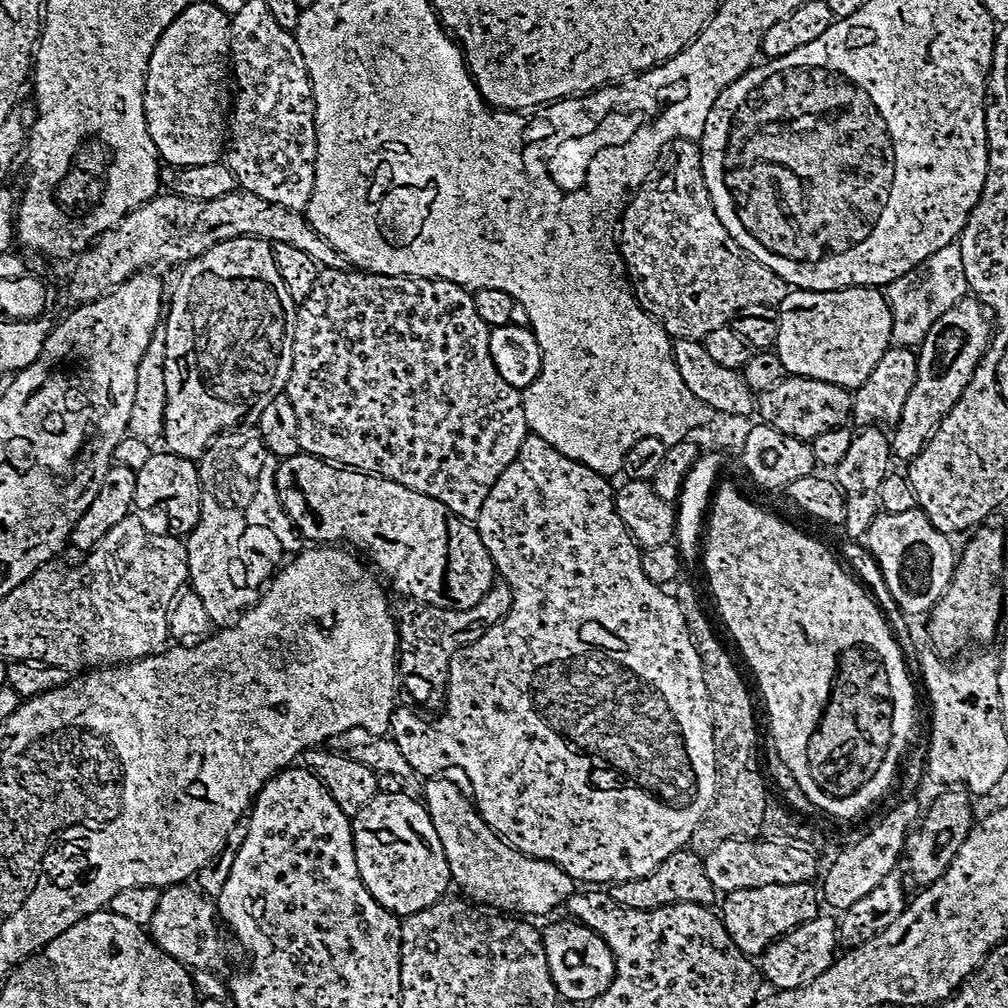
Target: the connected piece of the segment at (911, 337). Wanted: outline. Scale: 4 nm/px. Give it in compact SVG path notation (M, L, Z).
M953 242L934 250L930 258L918 262L906 274L894 278L886 286L886 299L892 319L892 344L898 348L915 349L926 338L926 330L950 310L959 300L965 299L968 292L966 272L962 270L962 250L959 243Z

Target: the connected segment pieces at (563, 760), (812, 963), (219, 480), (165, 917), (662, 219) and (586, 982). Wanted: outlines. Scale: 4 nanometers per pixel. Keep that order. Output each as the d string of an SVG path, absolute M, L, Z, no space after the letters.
M529 435L522 442L522 446L518 450L516 460L510 462L510 466L506 466L506 470L502 470L502 474L498 478L498 482L494 482L494 486L490 490L490 494L486 494L486 502L482 502L482 510L475 518L476 529L482 538L482 542L486 546L486 550L490 554L490 558L496 564L496 571L510 586L512 591L512 608L506 614L506 618L499 620L494 626L490 626L490 630L486 630L486 634L482 634L482 638L478 638L473 644L467 644L466 647L460 648L450 658L450 666L448 667L448 683L446 685L446 699L442 705L440 717L433 724L427 724L423 720L419 711L413 710L411 707L397 707L392 713L392 727L390 736L395 740L398 749L402 752L406 761L409 762L417 776L421 778L432 778L437 774L444 774L448 767L453 764L456 768L461 768L464 771L464 776L468 779L467 787L470 789L471 799L474 801L476 808L480 812L480 817L490 825L495 832L506 841L510 847L517 848L522 854L533 856L539 860L545 860L551 864L557 864L562 868L566 875L574 882L582 883L584 886L611 886L621 884L627 880L634 878L642 878L646 874L650 874L650 870L654 870L654 866L658 866L658 862L662 862L666 858L670 858L670 854L674 854L679 848L685 847L689 843L694 828L698 825L700 819L706 814L708 807L712 805L716 799L716 781L718 779L718 769L716 766L716 747L712 741L712 718L708 710L708 695L706 694L706 682L702 678L702 662L698 658L698 650L696 643L692 641L692 636L688 633L688 623L684 621L684 615L680 609L680 604L676 601L675 595L671 591L665 590L661 585L650 582L650 578L646 578L646 574L642 574L642 566L640 562L640 548L630 533L626 530L626 526L622 526L622 520L618 518L616 513L616 502L614 499L614 488L605 477L599 476L594 470L590 470L590 466L586 466L582 462L572 460L569 456L563 456L558 450L554 450L554 446L550 446L550 442L546 442L541 436Z
M821 914L792 928L786 935L780 936L769 948L762 953L758 960L758 968L763 979L768 980L776 990L800 988L804 984L814 982L818 974L832 965L838 955L838 924L827 914Z
M229 430L220 433L207 450L200 455L198 467L200 470L200 517L194 526L194 530L189 532L186 537L186 547L188 549L188 584L192 591L196 592L202 600L202 605L206 608L206 614L209 615L213 625L220 626L225 622L231 621L240 615L246 608L251 608L260 598L262 589L267 585L268 581L276 575L278 569L285 563L284 556L284 536L293 535L292 519L285 514L283 508L280 507L280 499L276 493L276 466L278 458L267 446L261 442L259 435L248 432L240 432L241 430Z
M187 883L169 884L161 891L158 908L146 928L166 956L174 957L189 969L215 969L215 964L224 956L225 933L215 903Z
M695 139L690 140L674 140L667 148L663 149L659 160L656 161L653 169L648 174L647 180L635 189L636 197L629 199L622 209L622 215L618 220L618 251L621 260L624 261L626 269L626 280L632 289L632 294L636 301L640 303L641 310L647 316L652 316L662 325L668 332L669 337L676 340L699 340L703 341L704 335L715 328L723 328L729 323L730 318L738 310L742 310L746 306L769 306L779 305L780 301L788 295L790 288L785 284L784 279L778 274L774 274L772 267L762 266L762 262L758 262L753 256L742 250L742 246L738 246L738 242L734 242L734 238L730 238L730 234L722 226L722 222L718 218L718 214L714 210L714 206L710 202L710 194L706 190L706 182L702 174L702 158L700 157L700 145Z
M563 918L543 929L546 962L550 966L550 978L557 993L568 1000L587 1002L598 998L612 985L616 973L616 963L610 946L594 930L590 930L579 920Z

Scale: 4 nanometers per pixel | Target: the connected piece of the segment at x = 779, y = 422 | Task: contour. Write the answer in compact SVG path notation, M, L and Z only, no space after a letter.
M785 375L784 379L758 396L758 416L763 423L799 440L811 442L826 430L847 425L852 415L853 393L849 389L805 376Z

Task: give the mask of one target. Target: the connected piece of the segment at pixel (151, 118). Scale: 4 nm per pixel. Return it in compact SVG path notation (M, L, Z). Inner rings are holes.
M215 2L208 4L189 3L166 26L166 30L158 38L154 50L148 59L148 69L144 71L144 118L148 127L148 134L152 139L152 145L156 148L156 155L168 166L198 166L199 164L214 164L221 159L226 148L226 133L230 119L230 92L224 89L224 76L226 80L226 57L228 56L228 25L230 23L229 13L224 12Z

